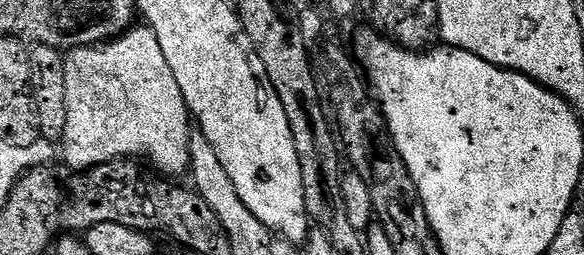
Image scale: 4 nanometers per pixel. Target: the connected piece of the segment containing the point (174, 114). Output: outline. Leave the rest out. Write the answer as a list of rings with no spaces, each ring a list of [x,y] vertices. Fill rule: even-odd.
[[[133,26],[115,40],[92,44],[89,48],[71,49],[64,58],[64,73],[66,130],[62,137],[62,160],[68,167],[83,170],[111,160],[143,158],[157,173],[168,178],[180,178],[176,176],[189,171],[190,138],[194,128],[182,86],[178,86],[174,79],[174,70],[170,70],[170,62],[166,62],[166,54],[162,54],[162,46],[158,46],[152,28]]]

